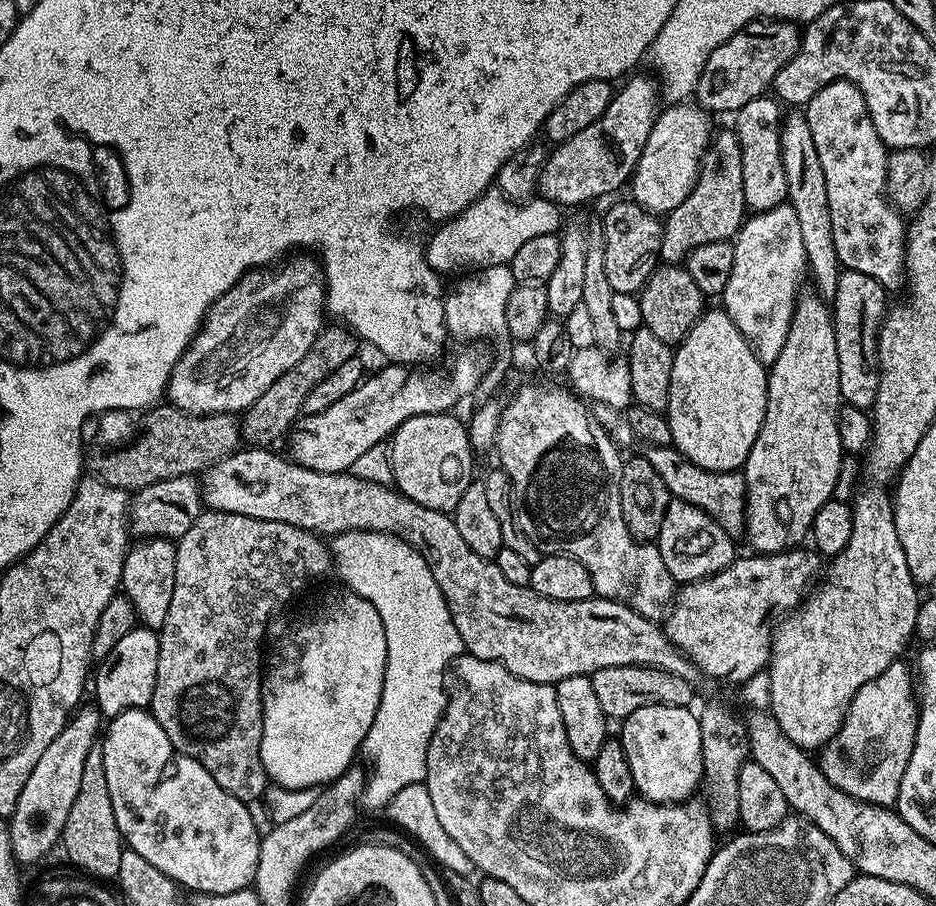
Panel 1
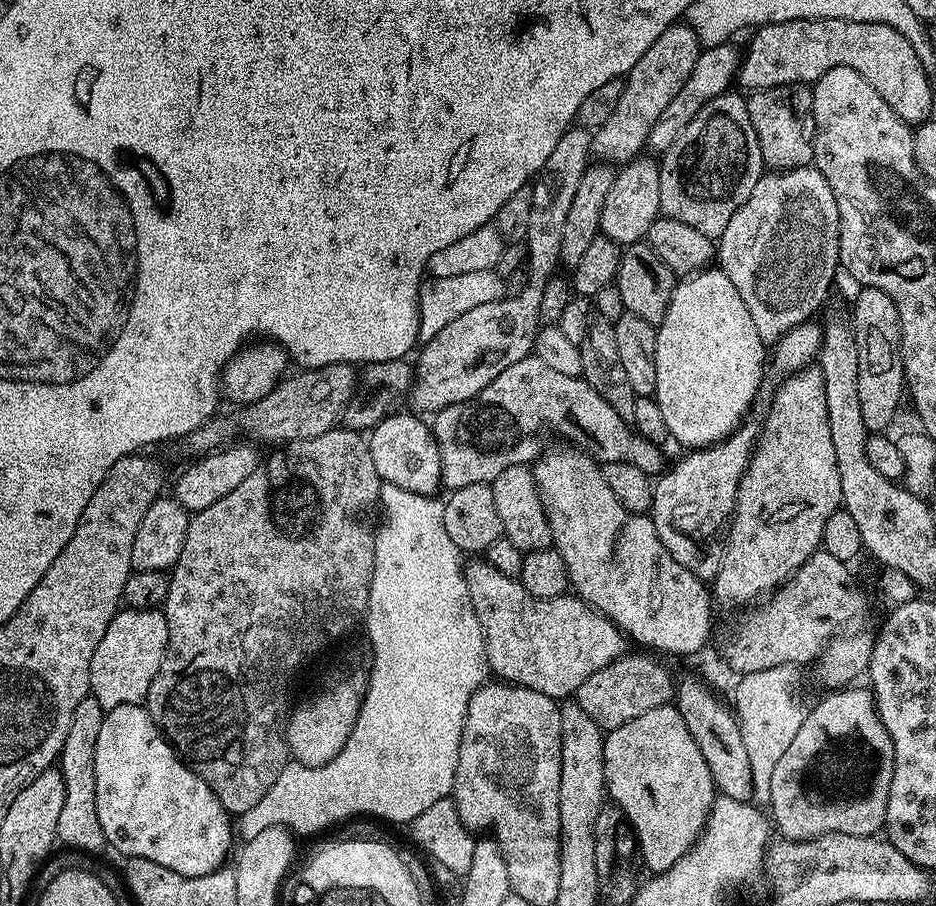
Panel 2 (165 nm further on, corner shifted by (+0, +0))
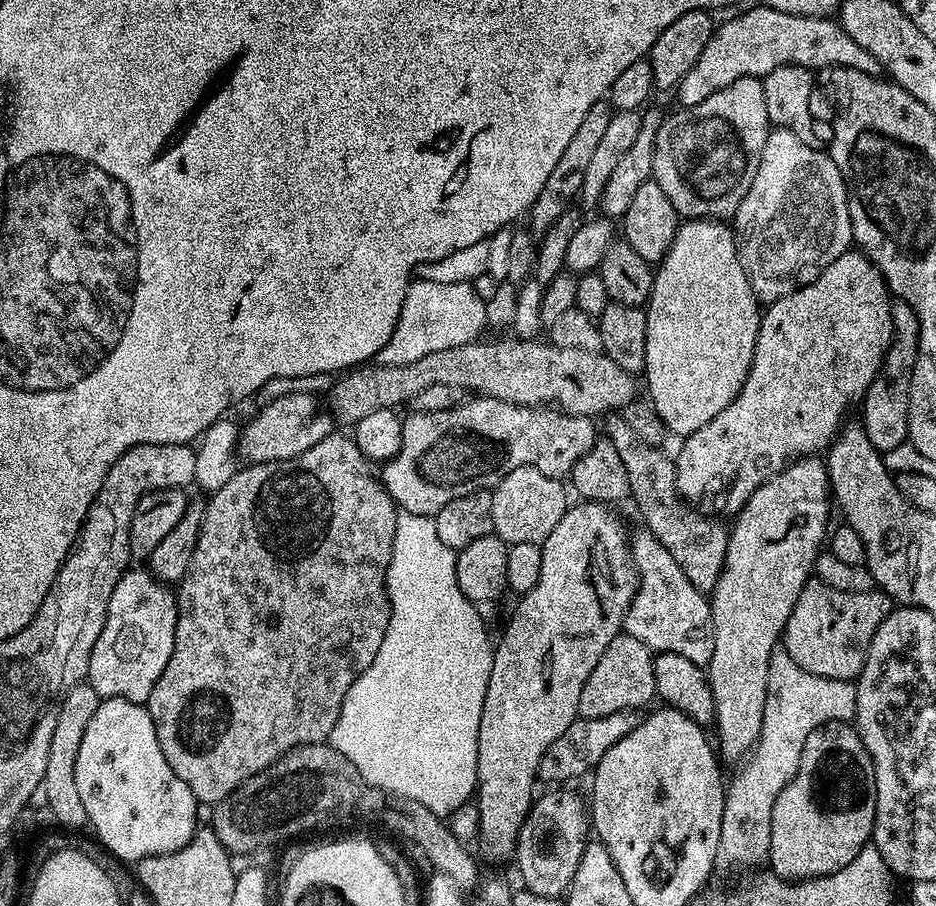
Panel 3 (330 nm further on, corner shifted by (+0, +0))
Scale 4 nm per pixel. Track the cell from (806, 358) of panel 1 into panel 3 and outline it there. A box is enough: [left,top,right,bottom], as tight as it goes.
[706,454,830,761]

